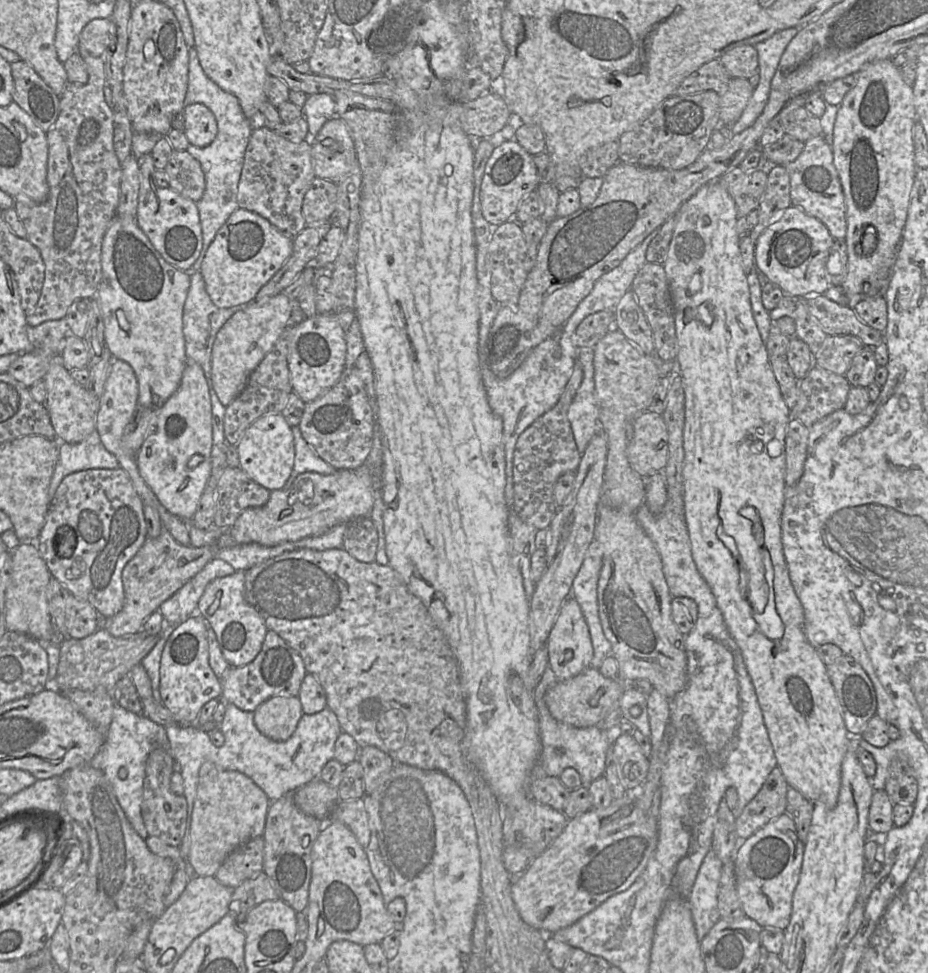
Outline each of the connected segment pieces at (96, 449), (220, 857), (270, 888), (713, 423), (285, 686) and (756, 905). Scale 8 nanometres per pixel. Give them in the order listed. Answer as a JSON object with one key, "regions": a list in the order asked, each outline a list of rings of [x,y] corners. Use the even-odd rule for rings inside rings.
{"regions":[[[[96,429],[79,443],[58,442],[58,452],[48,489],[49,503],[63,478],[71,473],[88,469],[120,468],[117,458],[104,447]]],[[[206,762],[199,770],[196,798],[189,820],[188,859],[198,876],[214,876],[225,858],[240,845],[262,837],[271,801],[246,775]]],[[[261,871],[232,890],[228,914],[239,923],[243,921],[251,908],[264,901],[276,899],[279,899],[278,891],[266,874]]],[[[714,181],[701,187],[691,198],[684,202],[676,215],[677,222],[663,267],[668,279],[674,306],[675,328],[679,345],[676,361],[680,367],[679,377],[681,378],[685,393],[683,502],[685,521],[691,542],[692,557],[699,573],[709,585],[716,599],[717,606],[723,615],[726,627],[740,651],[746,670],[751,678],[767,734],[775,754],[777,767],[781,770],[788,785],[799,791],[813,804],[815,802],[822,802],[829,808],[833,808],[838,801],[841,783],[841,764],[848,750],[851,736],[846,729],[842,709],[829,679],[827,667],[818,656],[816,648],[814,648],[806,638],[803,607],[792,585],[783,553],[781,514],[786,488],[785,437],[788,423],[792,418],[792,413],[782,397],[765,342],[761,338],[753,316],[749,284],[741,262],[739,247],[740,235],[736,229],[738,212],[733,198],[726,189],[720,185],[719,181]],[[771,440],[778,440],[780,443],[781,453],[778,456],[771,457],[767,452],[767,447]]],[[[268,630],[258,655],[249,664],[230,667],[220,679],[221,699],[243,711],[254,712],[267,699],[275,696],[298,697],[301,683],[307,674],[299,653],[276,632]]],[[[782,814],[747,838],[735,853],[734,873],[736,890],[745,917],[762,928],[785,930],[790,923],[794,891],[799,882],[804,855],[804,843],[799,839],[791,817]]]]}

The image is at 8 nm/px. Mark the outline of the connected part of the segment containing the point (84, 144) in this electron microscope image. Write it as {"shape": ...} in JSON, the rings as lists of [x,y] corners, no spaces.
{"shape":[[[78,48],[88,73],[85,84],[68,82],[59,96],[59,114],[55,123],[46,131],[48,145],[47,183],[49,193],[41,203],[27,198],[16,198],[12,206],[23,224],[26,239],[38,249],[45,270],[39,299],[26,323],[35,327],[48,320],[59,320],[66,316],[70,305],[78,298],[96,296],[101,279],[101,248],[104,234],[117,216],[120,193],[121,163],[113,145],[113,114],[104,99],[105,71],[102,57],[95,57]]]}

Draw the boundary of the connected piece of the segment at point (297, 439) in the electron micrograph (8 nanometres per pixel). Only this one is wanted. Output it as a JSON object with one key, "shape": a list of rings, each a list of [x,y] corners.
{"shape":[[[293,426],[292,435],[294,439],[295,458],[292,472],[282,489],[288,489],[295,478],[304,472],[316,472],[329,475],[336,469],[320,458],[303,438],[298,426]]]}

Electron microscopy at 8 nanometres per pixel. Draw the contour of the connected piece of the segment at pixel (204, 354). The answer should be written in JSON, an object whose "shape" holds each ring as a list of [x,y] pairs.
{"shape":[[[200,271],[190,275],[190,287],[183,307],[183,334],[185,339],[185,353],[188,361],[198,363],[204,370],[205,377],[211,389],[211,355],[216,335],[225,322],[237,311],[248,304],[240,304],[231,308],[217,307],[205,287],[205,282]]]}

